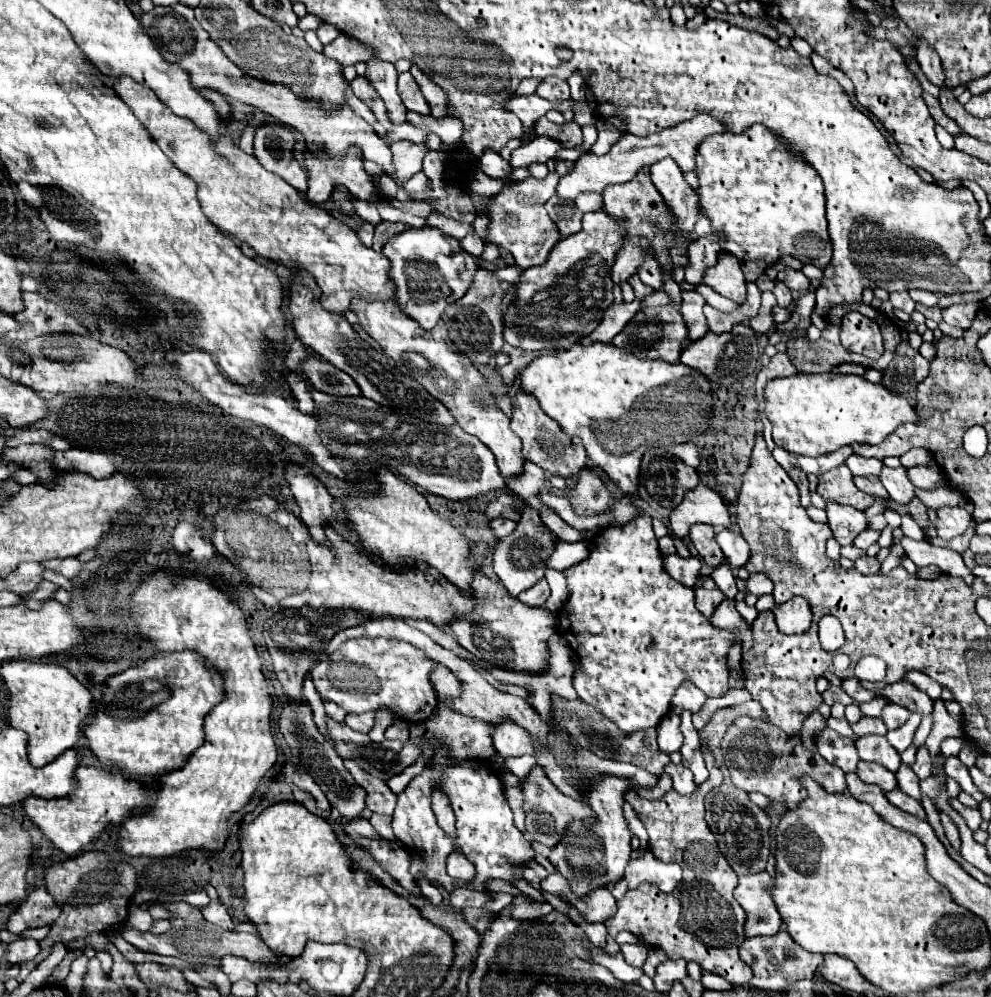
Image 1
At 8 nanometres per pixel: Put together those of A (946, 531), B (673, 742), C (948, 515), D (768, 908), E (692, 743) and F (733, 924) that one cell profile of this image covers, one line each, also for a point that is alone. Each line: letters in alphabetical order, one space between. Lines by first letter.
A C
B
D
E
F

